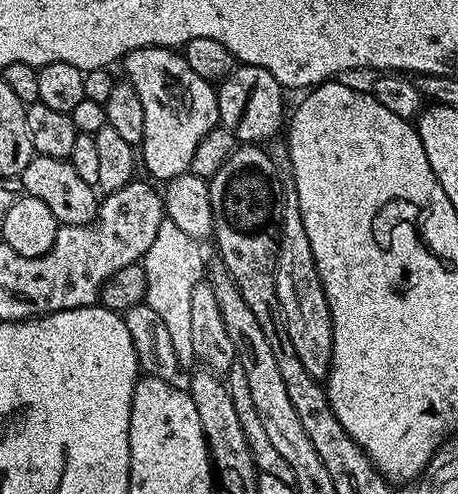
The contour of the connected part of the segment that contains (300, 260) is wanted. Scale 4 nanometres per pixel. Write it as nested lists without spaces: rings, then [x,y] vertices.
[[[291,178],[284,180],[284,209],[280,223],[280,241],[276,247],[274,290],[278,294],[278,306],[282,310],[286,334],[290,334],[294,351],[302,361],[302,366],[306,366],[306,374],[315,380],[327,381],[334,350],[332,315],[326,294],[322,290],[322,282],[318,278],[318,266],[314,262],[314,250],[310,250],[306,226],[302,226],[296,181]]]

